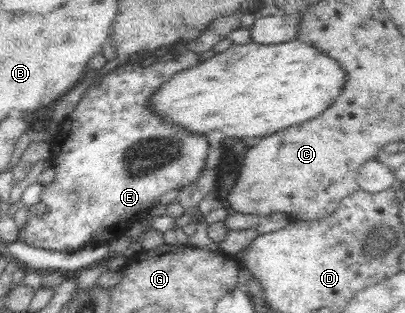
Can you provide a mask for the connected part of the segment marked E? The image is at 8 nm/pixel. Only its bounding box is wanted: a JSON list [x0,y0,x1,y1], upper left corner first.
[19,49,209,253]

